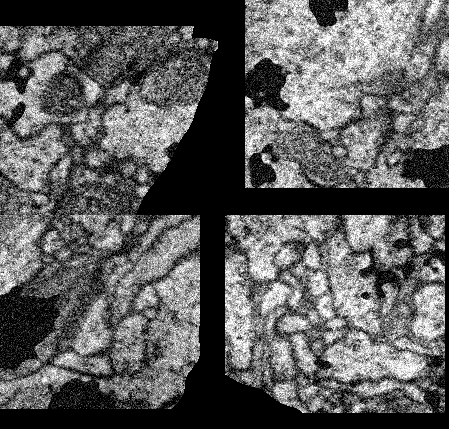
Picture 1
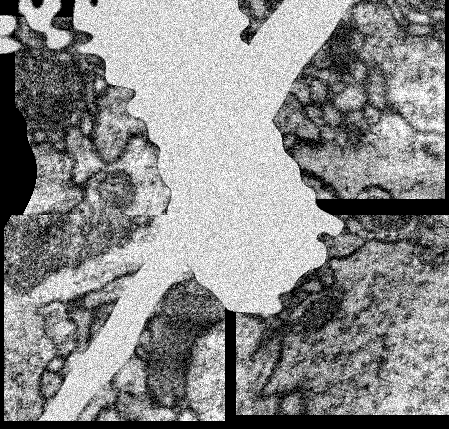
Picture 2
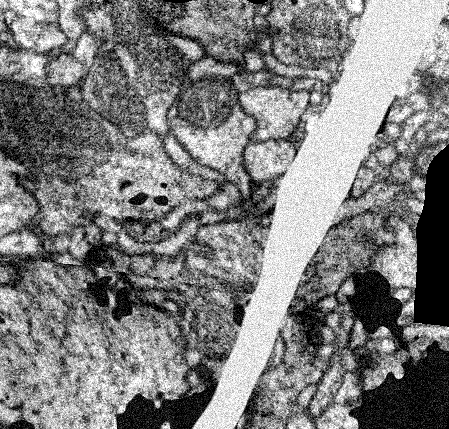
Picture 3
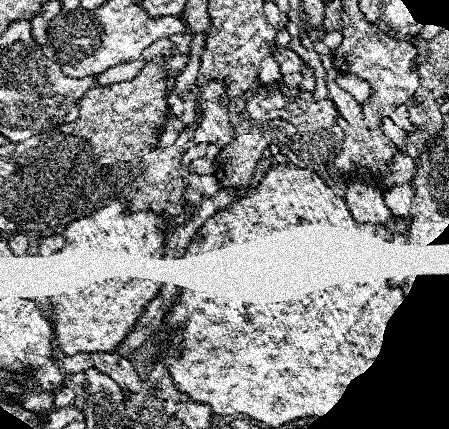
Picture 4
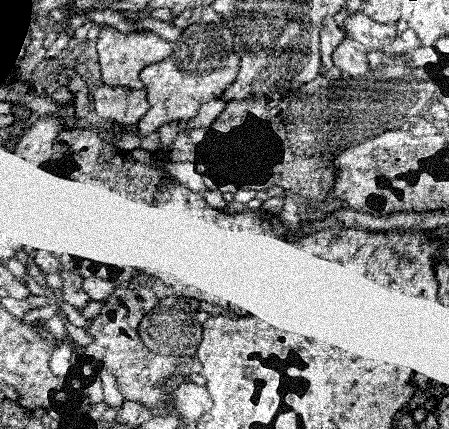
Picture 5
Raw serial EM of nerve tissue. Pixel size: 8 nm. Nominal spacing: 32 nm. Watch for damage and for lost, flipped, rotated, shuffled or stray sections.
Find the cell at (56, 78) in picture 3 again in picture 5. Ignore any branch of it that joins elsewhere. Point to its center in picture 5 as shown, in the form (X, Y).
(350, 58)

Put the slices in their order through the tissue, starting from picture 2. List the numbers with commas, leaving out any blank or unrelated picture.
2, 1, 5, 4, 3

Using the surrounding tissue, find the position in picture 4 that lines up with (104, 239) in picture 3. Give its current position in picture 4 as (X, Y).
(210, 159)

